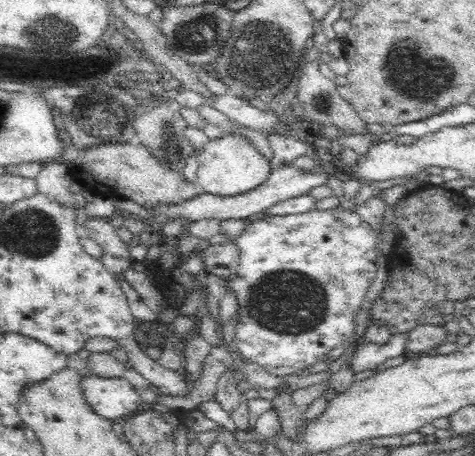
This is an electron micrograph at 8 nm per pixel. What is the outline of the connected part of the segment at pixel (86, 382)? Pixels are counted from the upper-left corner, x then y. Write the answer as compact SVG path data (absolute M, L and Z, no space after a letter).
M91 375L84 377L81 388L91 410L110 420L133 414L142 403L140 390L132 386L125 378Z

